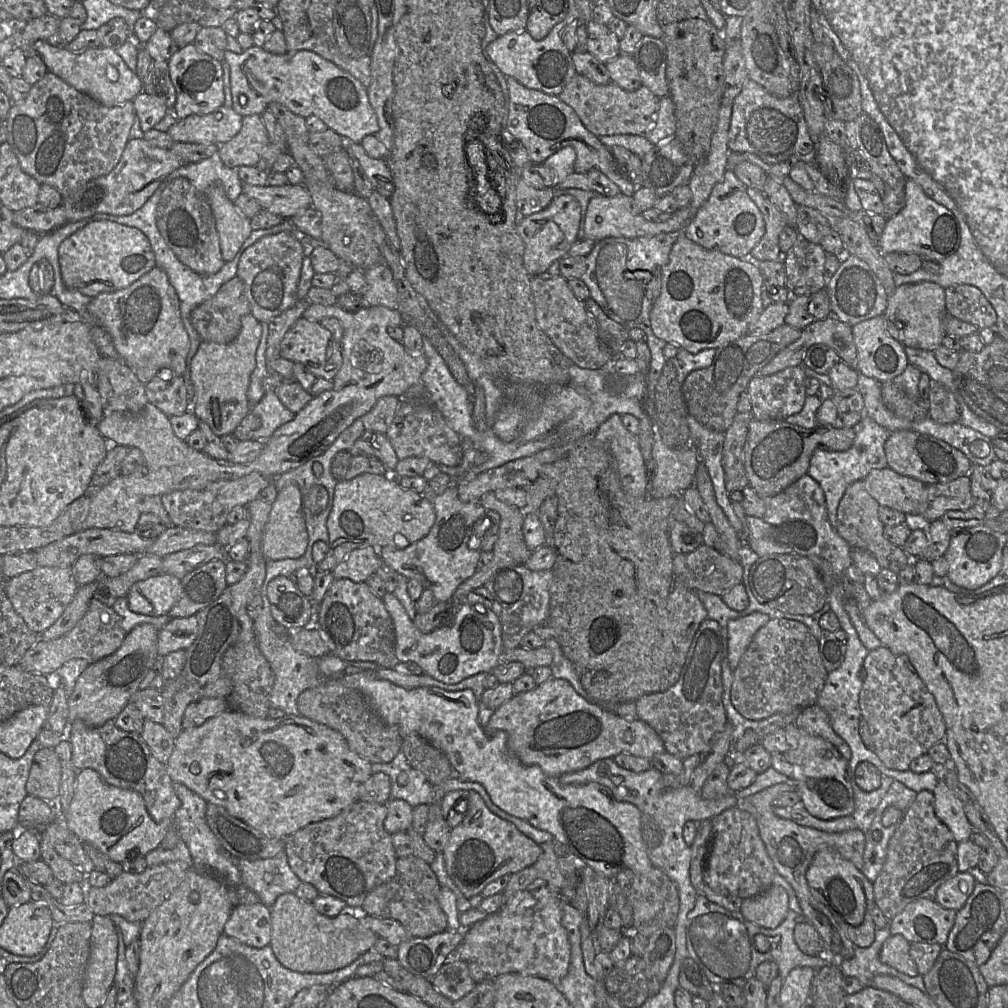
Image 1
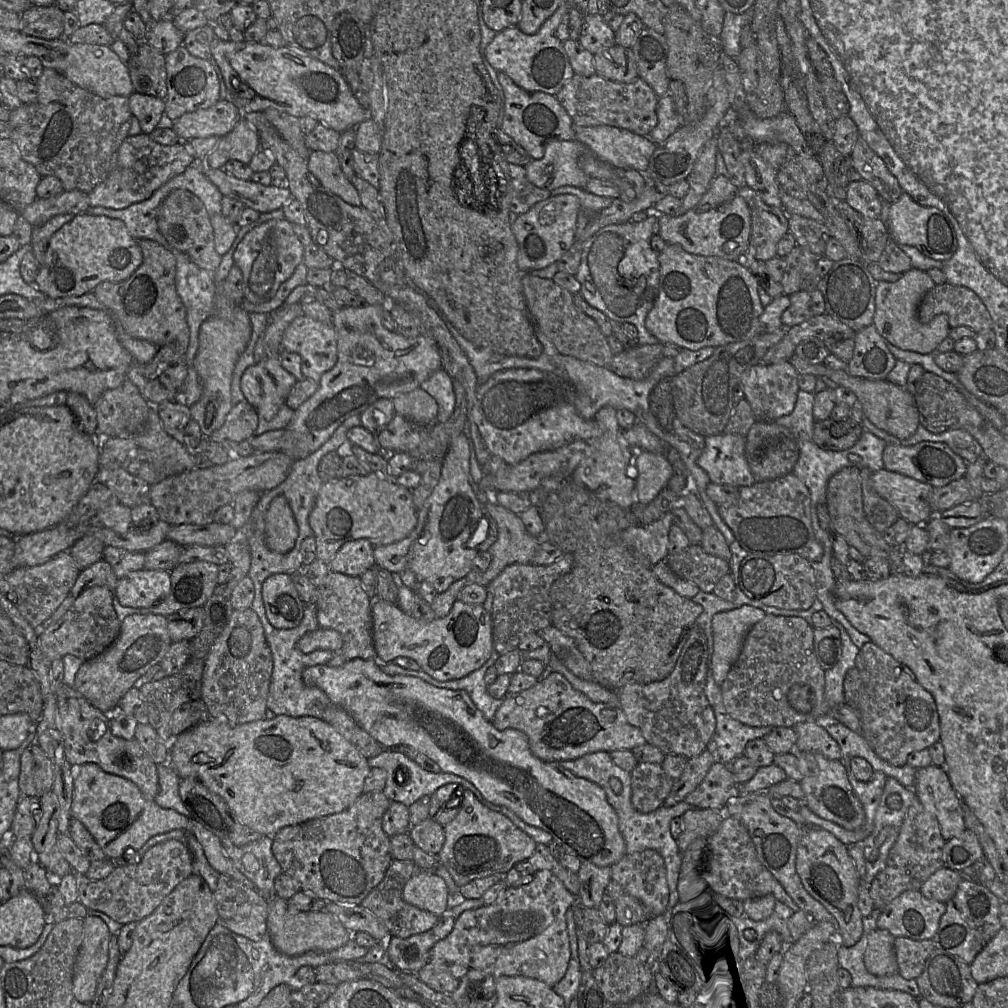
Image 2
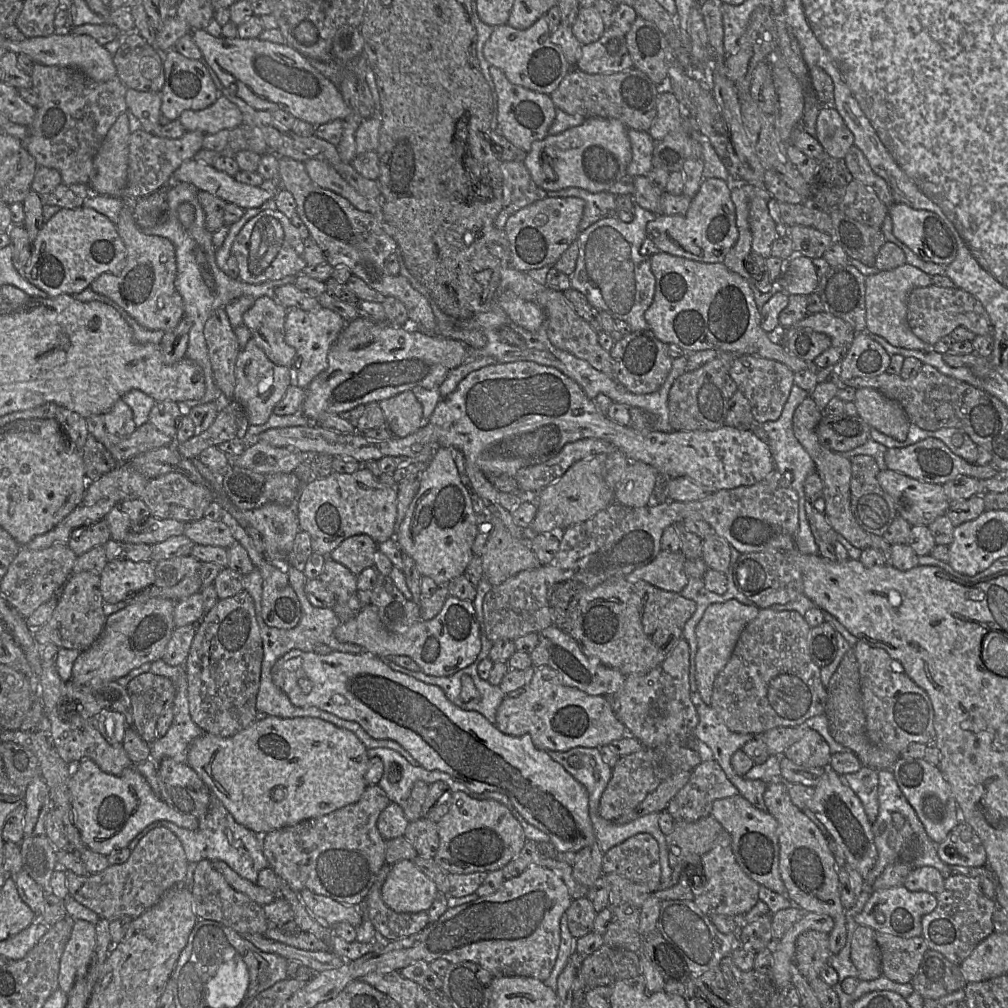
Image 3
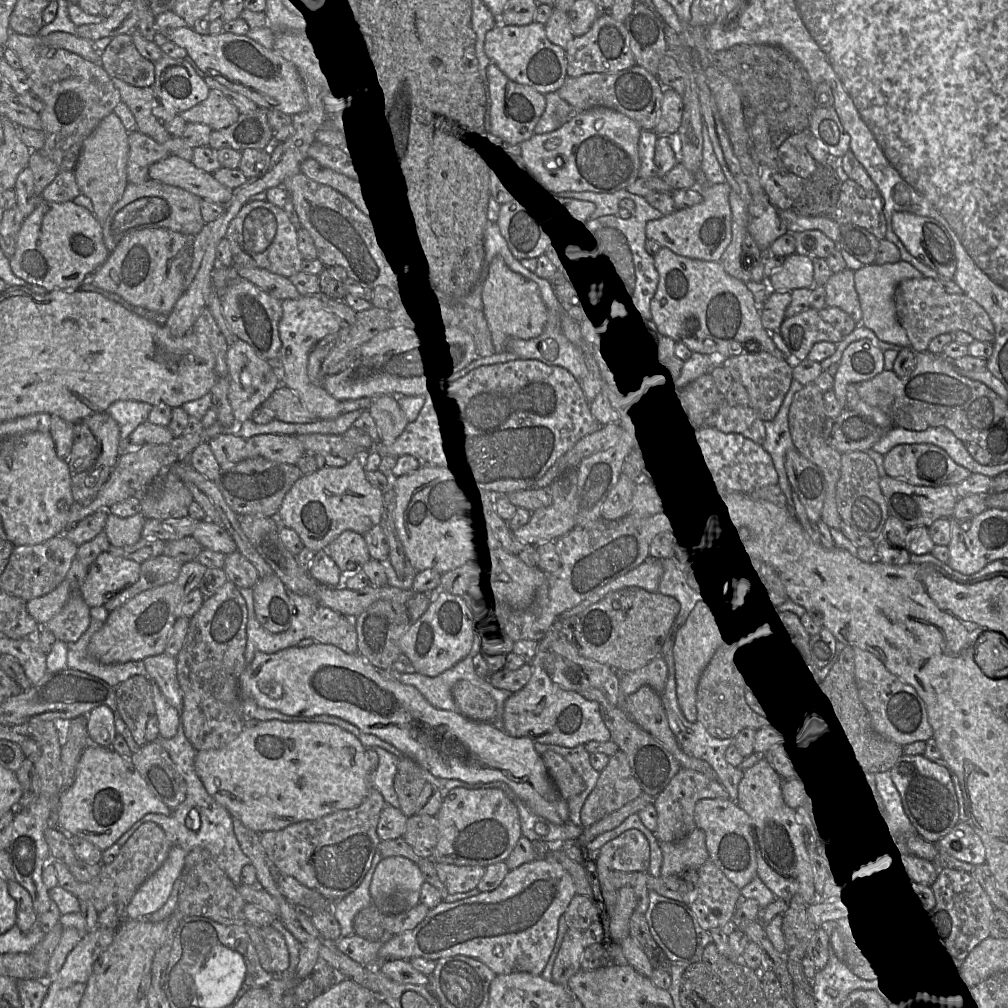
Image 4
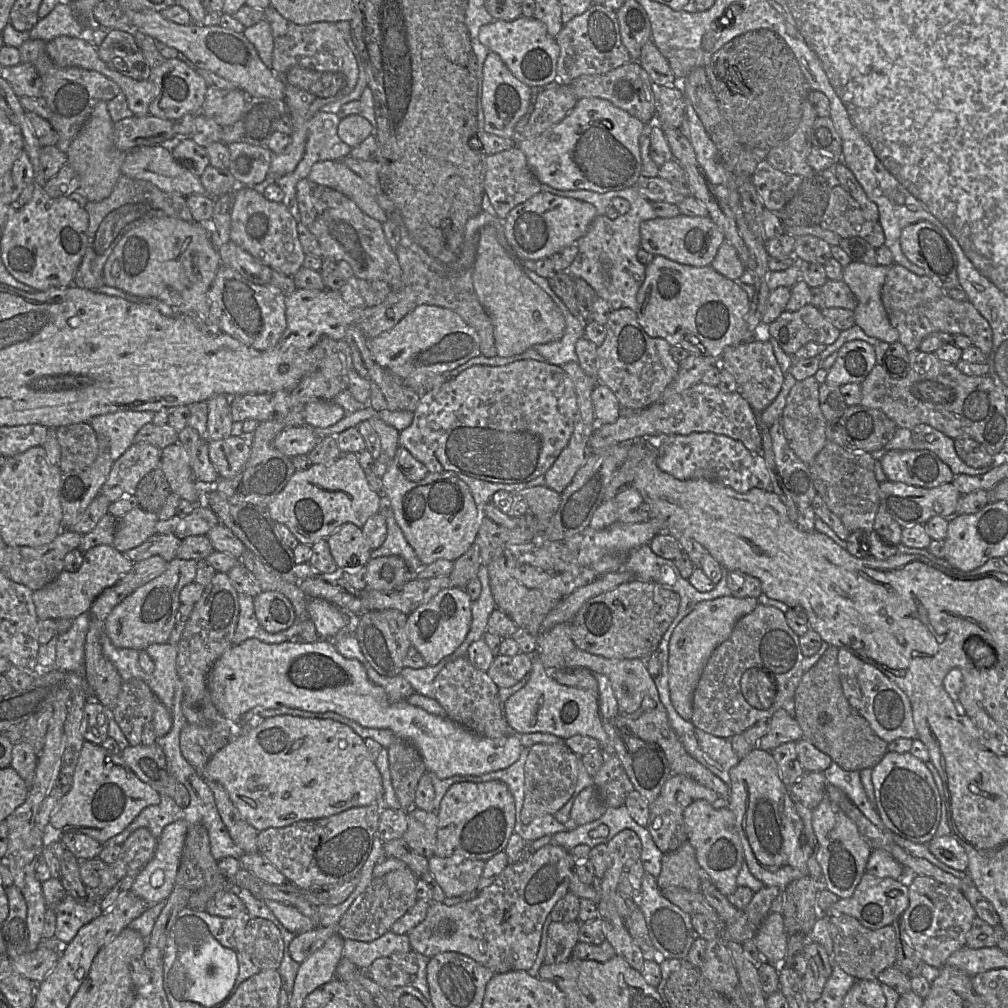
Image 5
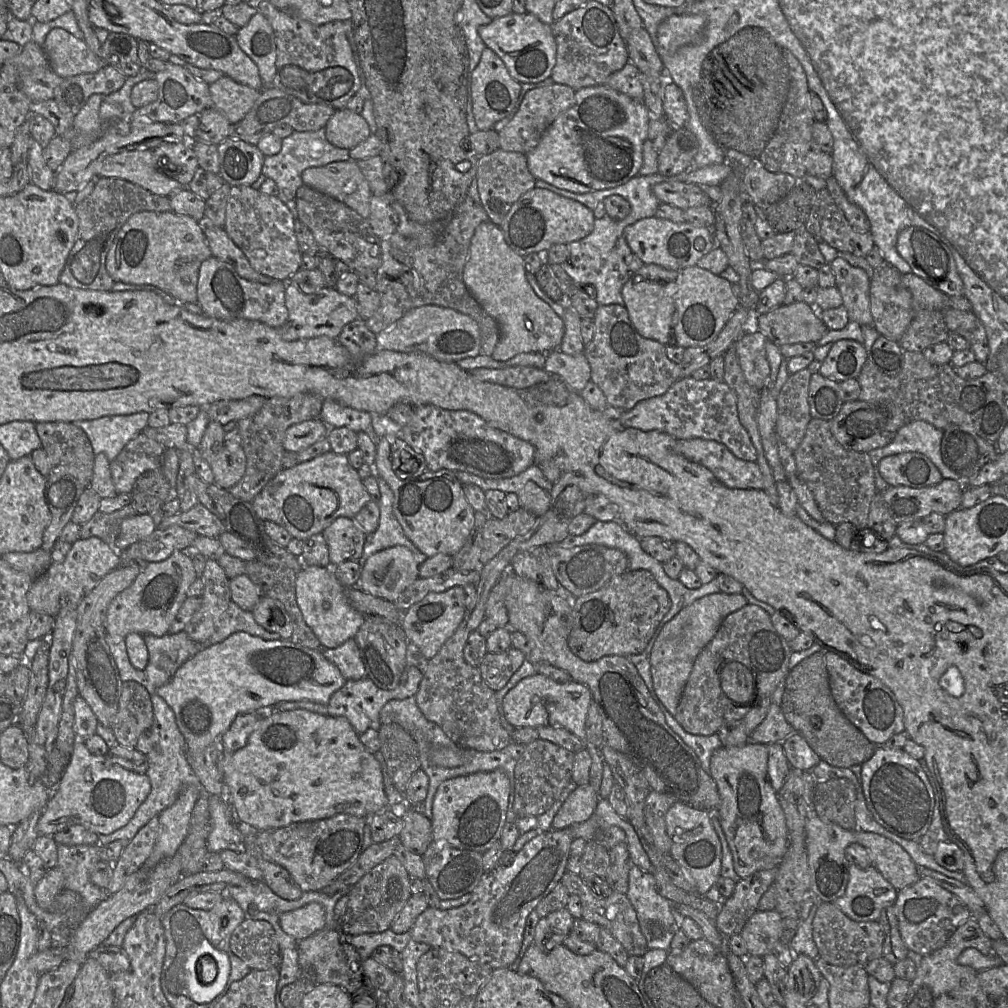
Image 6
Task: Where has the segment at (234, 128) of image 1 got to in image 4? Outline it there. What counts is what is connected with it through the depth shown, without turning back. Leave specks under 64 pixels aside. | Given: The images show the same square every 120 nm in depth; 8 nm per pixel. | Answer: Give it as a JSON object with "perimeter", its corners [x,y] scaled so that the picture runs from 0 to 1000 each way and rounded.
{"perimeter":[[[208,88],[206,96],[179,113],[185,122],[198,122],[218,129],[233,122],[239,112],[218,90]]]}

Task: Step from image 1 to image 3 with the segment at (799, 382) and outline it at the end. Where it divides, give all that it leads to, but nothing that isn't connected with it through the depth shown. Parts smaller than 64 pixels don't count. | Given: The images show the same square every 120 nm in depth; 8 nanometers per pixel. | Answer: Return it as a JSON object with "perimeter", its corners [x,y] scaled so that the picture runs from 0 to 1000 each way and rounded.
{"perimeter":[[[745,352],[730,353],[723,373],[742,397],[750,420],[771,417],[788,382],[788,369],[782,363],[770,357]]]}

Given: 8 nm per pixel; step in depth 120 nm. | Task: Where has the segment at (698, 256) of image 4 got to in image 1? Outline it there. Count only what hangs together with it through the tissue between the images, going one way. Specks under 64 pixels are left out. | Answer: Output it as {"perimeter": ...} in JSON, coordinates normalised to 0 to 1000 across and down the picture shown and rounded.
{"perimeter":[[[720,169],[716,179],[707,187],[702,198],[688,212],[678,226],[680,234],[702,248],[711,248],[730,256],[738,257],[752,243],[759,232],[759,220],[751,203],[742,193],[742,187],[729,175],[726,169]]]}

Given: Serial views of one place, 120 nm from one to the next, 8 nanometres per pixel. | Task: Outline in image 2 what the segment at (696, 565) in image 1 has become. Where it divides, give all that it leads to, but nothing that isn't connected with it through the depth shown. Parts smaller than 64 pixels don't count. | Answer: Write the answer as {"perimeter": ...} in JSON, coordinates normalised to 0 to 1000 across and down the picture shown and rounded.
{"perimeter":[[[695,540],[686,541],[674,550],[664,551],[661,558],[672,571],[688,577],[701,588],[706,588],[711,577],[724,568],[724,558],[700,549]]]}

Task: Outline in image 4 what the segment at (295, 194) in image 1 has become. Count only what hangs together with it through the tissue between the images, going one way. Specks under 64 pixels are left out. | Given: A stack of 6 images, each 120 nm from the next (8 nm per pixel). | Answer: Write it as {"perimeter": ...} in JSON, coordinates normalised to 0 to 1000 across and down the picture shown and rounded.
{"perimeter":[[[174,153],[150,164],[147,173],[150,179],[178,186],[200,198],[222,202],[230,194],[231,188],[217,182],[210,172]]]}

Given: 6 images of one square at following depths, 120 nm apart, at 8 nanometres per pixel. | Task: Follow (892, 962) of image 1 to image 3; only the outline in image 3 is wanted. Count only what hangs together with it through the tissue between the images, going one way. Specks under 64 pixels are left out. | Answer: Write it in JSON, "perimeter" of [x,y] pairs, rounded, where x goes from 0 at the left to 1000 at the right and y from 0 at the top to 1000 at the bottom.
{"perimeter":[[[841,910],[840,924],[843,935],[843,950],[851,962],[851,971],[864,973],[875,967],[874,945],[869,935],[869,924],[863,920],[851,918]]]}

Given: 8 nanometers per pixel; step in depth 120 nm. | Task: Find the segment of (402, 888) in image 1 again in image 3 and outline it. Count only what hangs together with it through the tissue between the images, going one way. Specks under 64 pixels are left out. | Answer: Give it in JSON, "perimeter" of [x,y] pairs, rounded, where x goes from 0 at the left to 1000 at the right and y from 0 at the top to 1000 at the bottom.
{"perimeter":[[[381,857],[362,890],[362,909],[369,915],[374,928],[384,933],[395,933],[420,923],[426,917],[424,904],[394,906],[379,893],[378,882],[388,858]]]}

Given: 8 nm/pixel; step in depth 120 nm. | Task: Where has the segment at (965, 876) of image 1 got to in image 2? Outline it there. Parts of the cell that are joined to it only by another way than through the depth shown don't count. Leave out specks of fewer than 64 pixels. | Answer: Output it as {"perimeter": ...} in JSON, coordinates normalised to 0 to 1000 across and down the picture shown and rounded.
{"perimeter":[[[936,860],[926,866],[912,884],[921,892],[938,896],[947,888],[954,873],[950,864]]]}

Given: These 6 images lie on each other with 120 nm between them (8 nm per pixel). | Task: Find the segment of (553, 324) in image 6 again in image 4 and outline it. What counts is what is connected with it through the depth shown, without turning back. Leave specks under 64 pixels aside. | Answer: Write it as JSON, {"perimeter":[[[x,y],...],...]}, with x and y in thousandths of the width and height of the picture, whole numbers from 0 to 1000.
{"perimeter":[[[495,253],[489,255],[484,264],[477,295],[479,310],[488,329],[491,350],[502,348],[502,341],[506,335],[527,336],[539,329],[544,316],[544,307],[534,283],[508,269]]]}

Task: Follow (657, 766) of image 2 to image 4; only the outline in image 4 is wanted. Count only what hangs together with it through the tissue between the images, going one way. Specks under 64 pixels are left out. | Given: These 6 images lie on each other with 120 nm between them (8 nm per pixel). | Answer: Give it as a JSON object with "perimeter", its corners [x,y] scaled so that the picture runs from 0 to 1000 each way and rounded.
{"perimeter":[[[615,743],[595,765],[590,782],[576,804],[576,819],[585,820],[605,807],[632,793],[638,784]]]}

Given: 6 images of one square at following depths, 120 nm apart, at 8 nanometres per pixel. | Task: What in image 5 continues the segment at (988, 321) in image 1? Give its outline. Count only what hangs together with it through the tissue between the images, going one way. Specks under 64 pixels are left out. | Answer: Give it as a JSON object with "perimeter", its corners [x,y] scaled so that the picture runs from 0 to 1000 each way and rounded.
{"perimeter":[[[887,261],[882,264],[874,289],[874,297],[882,319],[892,330],[892,339],[901,349],[911,346],[914,338],[928,329],[960,334],[978,354],[984,345],[984,328],[978,316],[960,299],[939,295],[922,275],[910,274]]]}

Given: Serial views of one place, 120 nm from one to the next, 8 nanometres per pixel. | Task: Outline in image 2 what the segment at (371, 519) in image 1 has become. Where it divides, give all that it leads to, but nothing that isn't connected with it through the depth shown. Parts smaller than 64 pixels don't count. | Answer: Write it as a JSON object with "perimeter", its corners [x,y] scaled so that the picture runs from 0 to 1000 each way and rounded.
{"perimeter":[[[368,468],[364,471],[348,471],[344,473],[335,473],[320,479],[314,492],[313,502],[307,511],[307,521],[310,526],[310,531],[313,533],[313,536],[313,551],[315,555],[326,561],[326,559],[329,557],[329,555],[331,554],[335,546],[338,544],[338,542],[345,537],[354,535],[364,535],[371,543],[374,543],[396,538],[402,535],[410,527],[410,525],[414,521],[415,504],[410,498],[409,486],[396,481],[392,477],[392,475],[393,474],[387,472],[380,472]]]}

